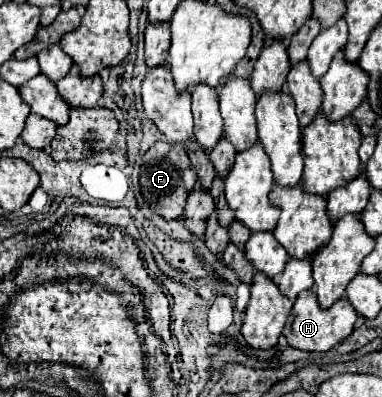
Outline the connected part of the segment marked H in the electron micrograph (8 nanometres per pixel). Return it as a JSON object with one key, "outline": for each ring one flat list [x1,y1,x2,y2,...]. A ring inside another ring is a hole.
{"outline":[[306,290,294,302,294,308,284,326,284,336,292,348,308,350,308,352,326,352,352,334,354,322,356,322,356,312,352,310,352,306,348,306,348,302,338,300,328,310,320,310,316,302,316,294,312,290]]}

